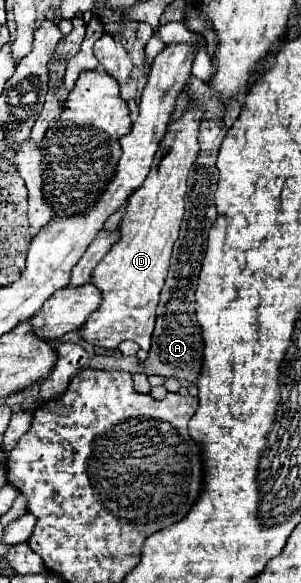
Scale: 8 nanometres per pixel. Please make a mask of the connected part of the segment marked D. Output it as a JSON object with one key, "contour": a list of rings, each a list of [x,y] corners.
{"contour":[[[194,105],[182,117],[168,125],[164,139],[154,155],[152,169],[146,181],[132,193],[128,209],[122,217],[122,239],[98,263],[92,273],[92,283],[102,291],[102,303],[82,327],[82,339],[104,349],[116,349],[120,341],[132,339],[140,349],[150,351],[156,305],[160,289],[168,273],[172,247],[178,239],[180,221],[184,215],[184,193],[190,167],[198,155],[198,121],[202,113]]]}

